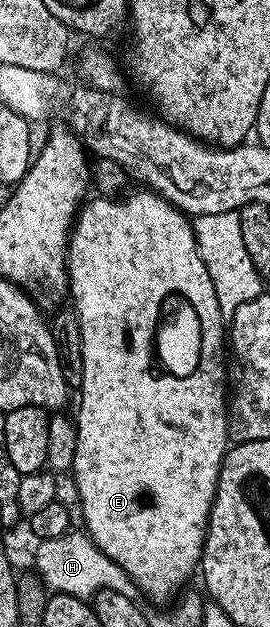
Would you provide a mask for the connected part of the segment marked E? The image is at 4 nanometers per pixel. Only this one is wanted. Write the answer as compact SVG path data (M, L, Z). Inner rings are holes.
M142 188L138 198L126 198L123 202L118 200L114 196L91 197L74 220L70 247L66 249L68 294L80 320L84 352L84 376L80 387L82 403L78 406L78 416L76 414L78 439L72 476L78 489L78 502L82 505L82 518L86 521L85 533L98 545L100 552L104 552L104 556L121 566L141 593L143 590L154 601L169 603L187 585L185 582L189 580L190 573L199 569L202 546L206 543L206 525L218 487L218 467L228 449L228 386L218 382L220 319L216 291L210 286L209 274L203 269L201 256L196 252L194 228L187 215L146 188Z

